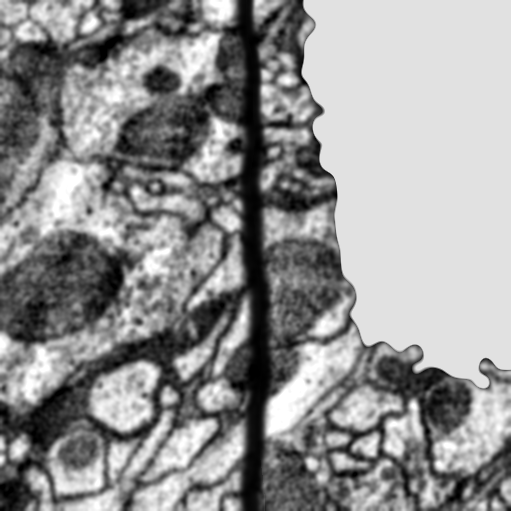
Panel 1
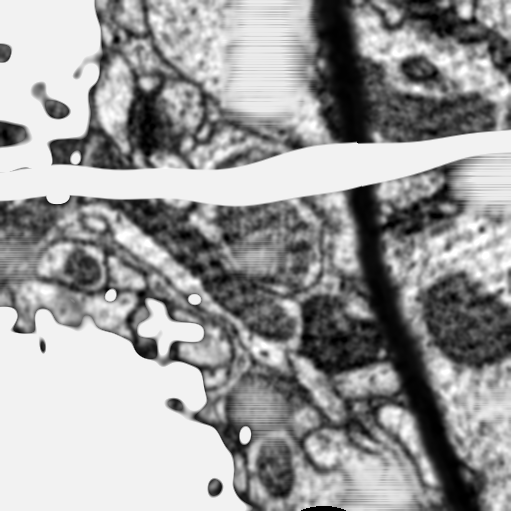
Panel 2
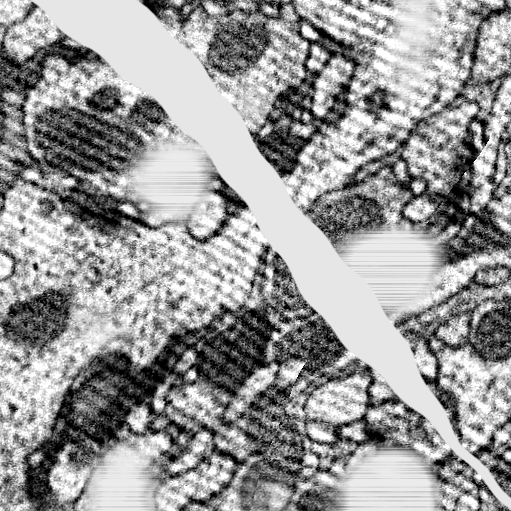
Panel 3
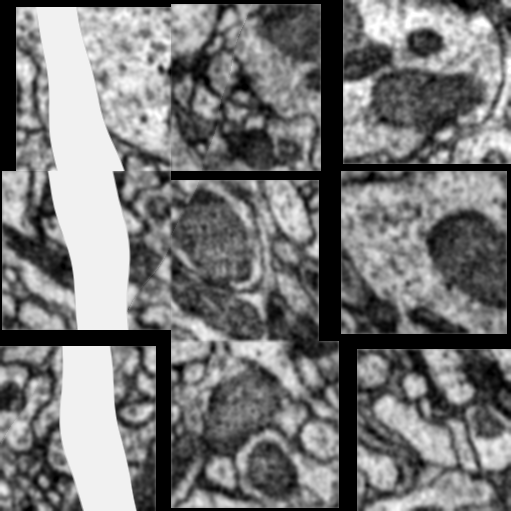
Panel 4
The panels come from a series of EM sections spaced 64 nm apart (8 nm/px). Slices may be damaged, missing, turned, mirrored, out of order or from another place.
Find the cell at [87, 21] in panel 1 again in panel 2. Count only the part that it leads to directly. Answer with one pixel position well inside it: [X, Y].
[464, 7]

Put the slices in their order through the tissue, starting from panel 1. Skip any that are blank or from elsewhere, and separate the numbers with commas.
1, 4, 2, 3

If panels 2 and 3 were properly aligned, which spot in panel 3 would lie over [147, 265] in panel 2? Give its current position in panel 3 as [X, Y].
[433, 308]

